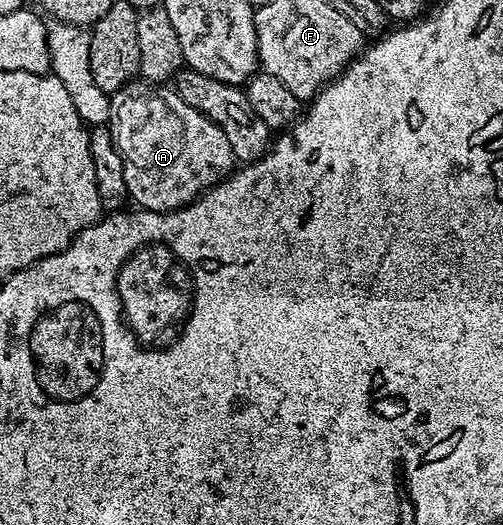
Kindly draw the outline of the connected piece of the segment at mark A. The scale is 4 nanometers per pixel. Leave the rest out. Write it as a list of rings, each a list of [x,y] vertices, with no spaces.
[[[152,90],[156,92],[132,92],[121,95],[114,104],[114,119],[111,121],[110,127],[112,135],[116,137],[116,145],[122,154],[122,166],[124,167],[124,181],[128,187],[129,197],[134,201],[137,200],[139,207],[146,212],[172,212],[175,208],[185,208],[192,203],[201,192],[212,187],[213,184],[220,183],[233,171],[234,157],[230,150],[230,142],[226,142],[226,134],[222,134],[222,130],[214,122],[210,122],[210,118],[206,118],[206,114],[202,114],[198,110],[194,110],[194,106],[190,106],[186,102],[182,102],[182,98],[175,94],[163,96],[160,90]]]

